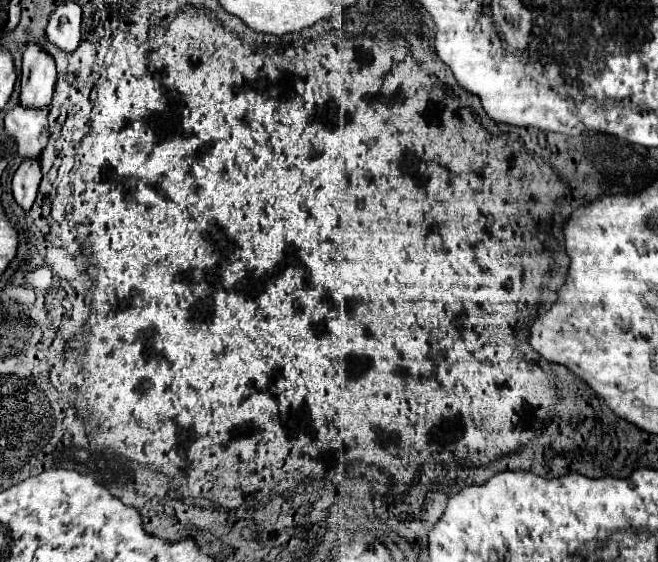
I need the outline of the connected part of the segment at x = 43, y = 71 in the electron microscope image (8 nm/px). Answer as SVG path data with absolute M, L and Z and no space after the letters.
M27 45L23 53L19 105L25 109L49 107L55 89L55 75L53 59L39 45Z

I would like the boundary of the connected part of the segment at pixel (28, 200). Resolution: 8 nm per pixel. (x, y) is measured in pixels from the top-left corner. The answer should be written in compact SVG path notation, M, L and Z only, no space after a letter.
M25 161L13 177L13 197L15 197L15 203L25 213L29 213L35 203L39 181L41 181L41 169L37 161Z

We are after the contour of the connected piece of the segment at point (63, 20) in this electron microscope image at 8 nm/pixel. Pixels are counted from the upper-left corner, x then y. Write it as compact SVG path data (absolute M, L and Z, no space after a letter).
M71 1L57 5L45 29L45 37L61 51L73 53L81 41L81 7Z

